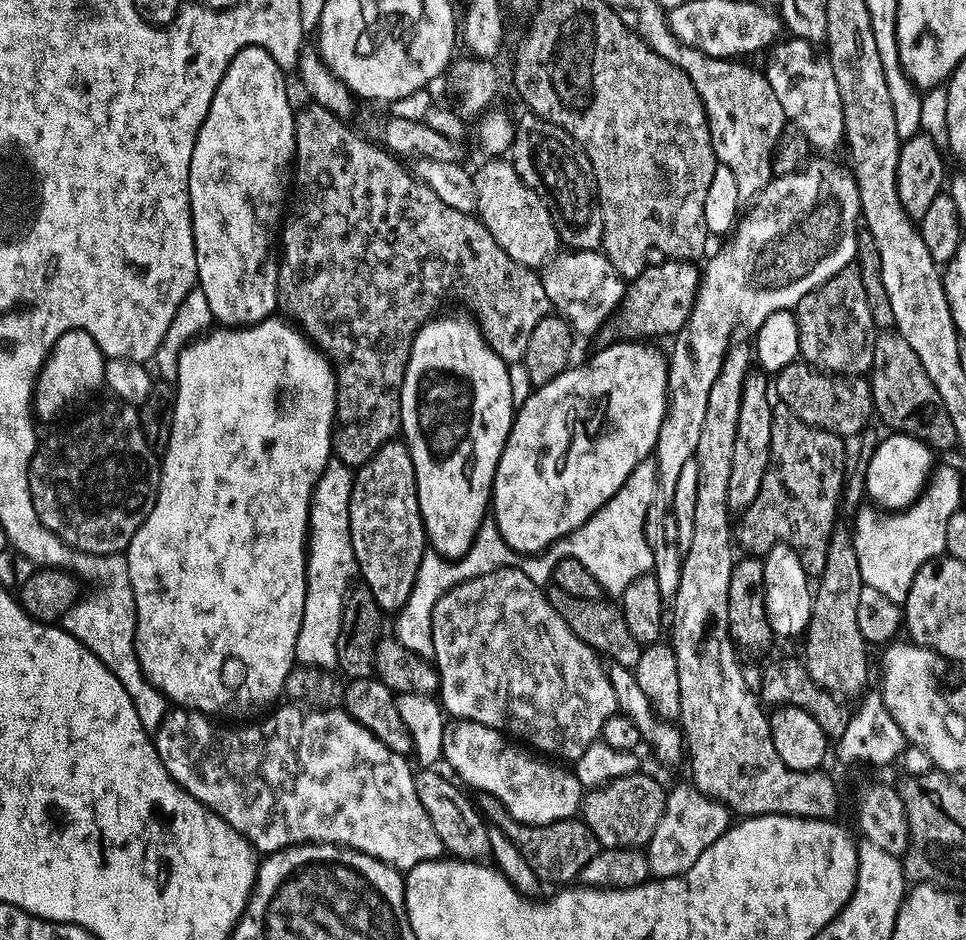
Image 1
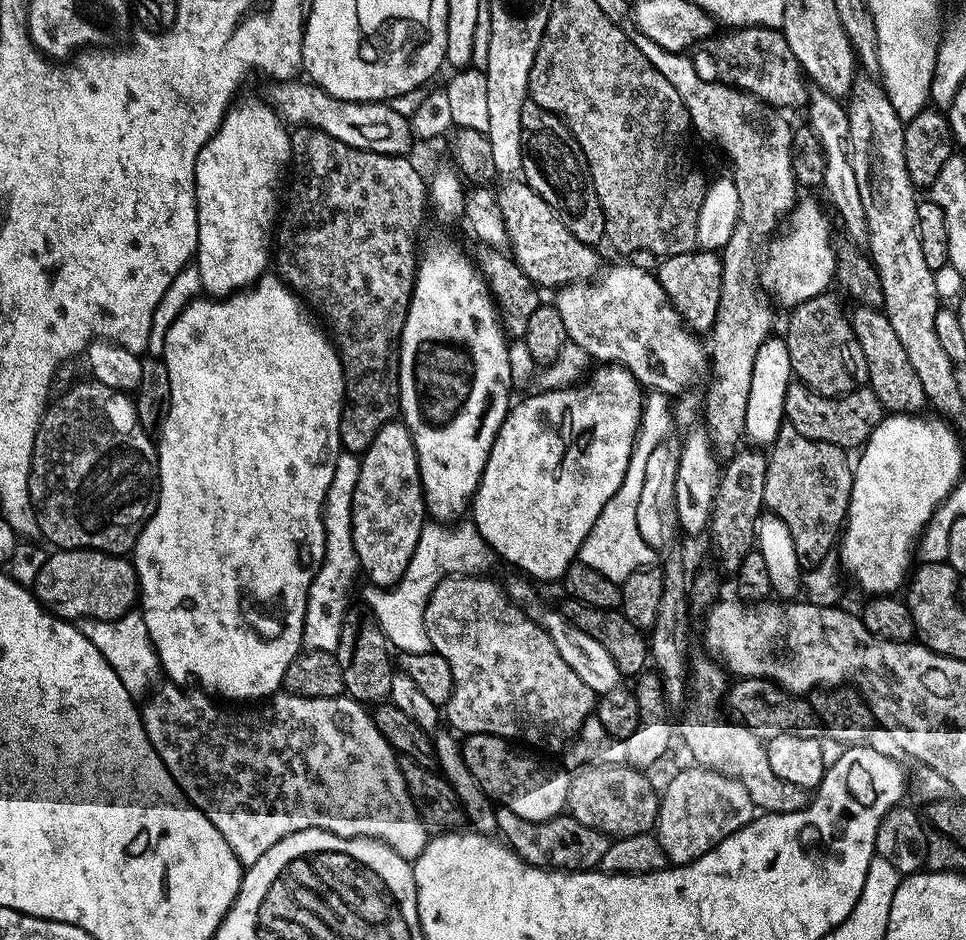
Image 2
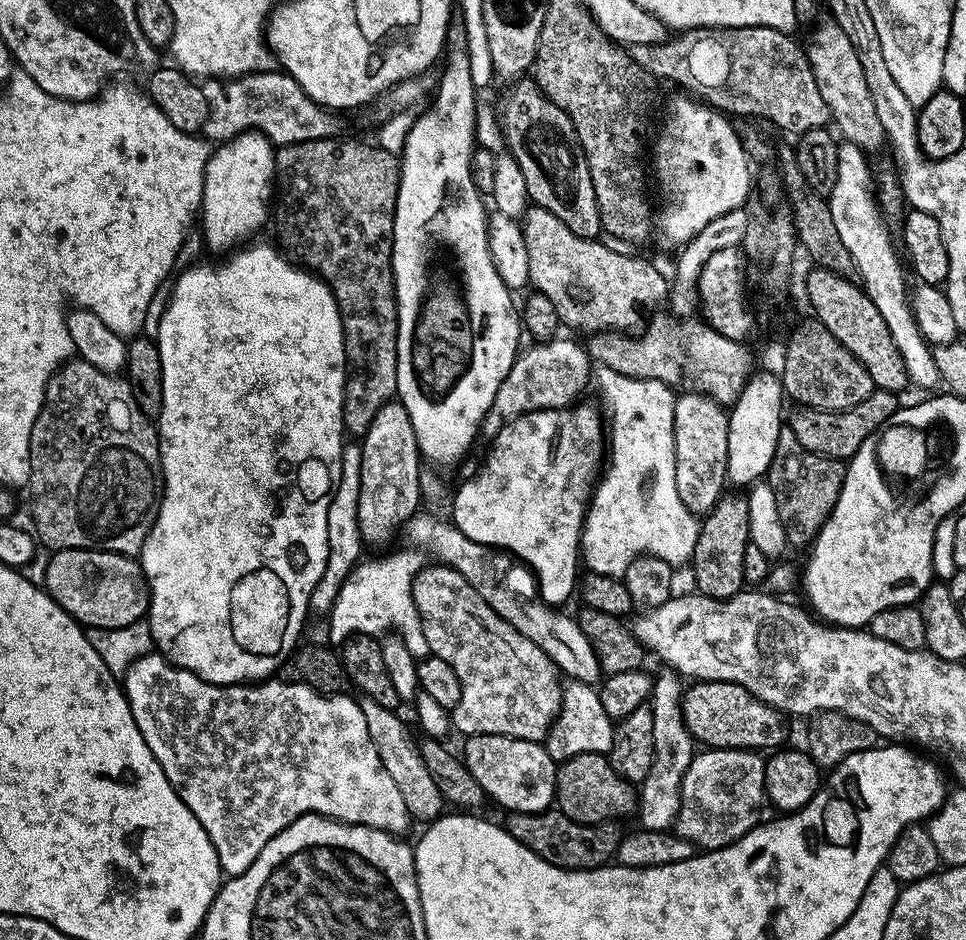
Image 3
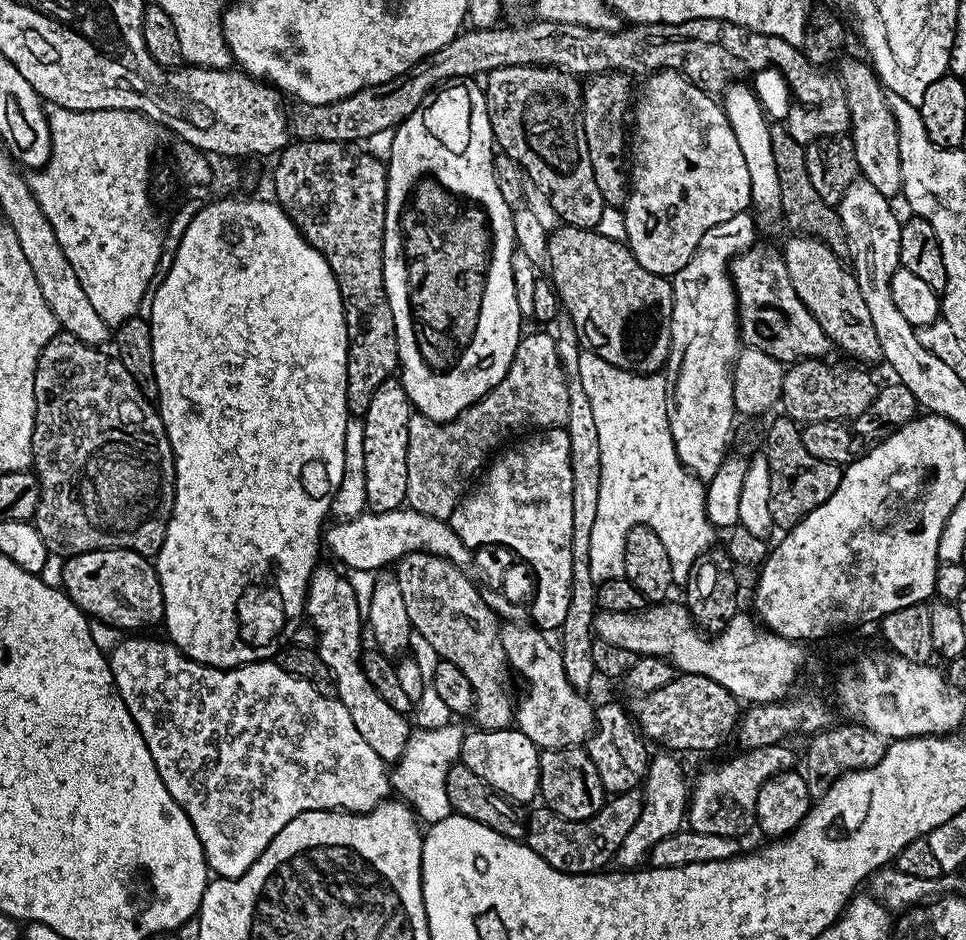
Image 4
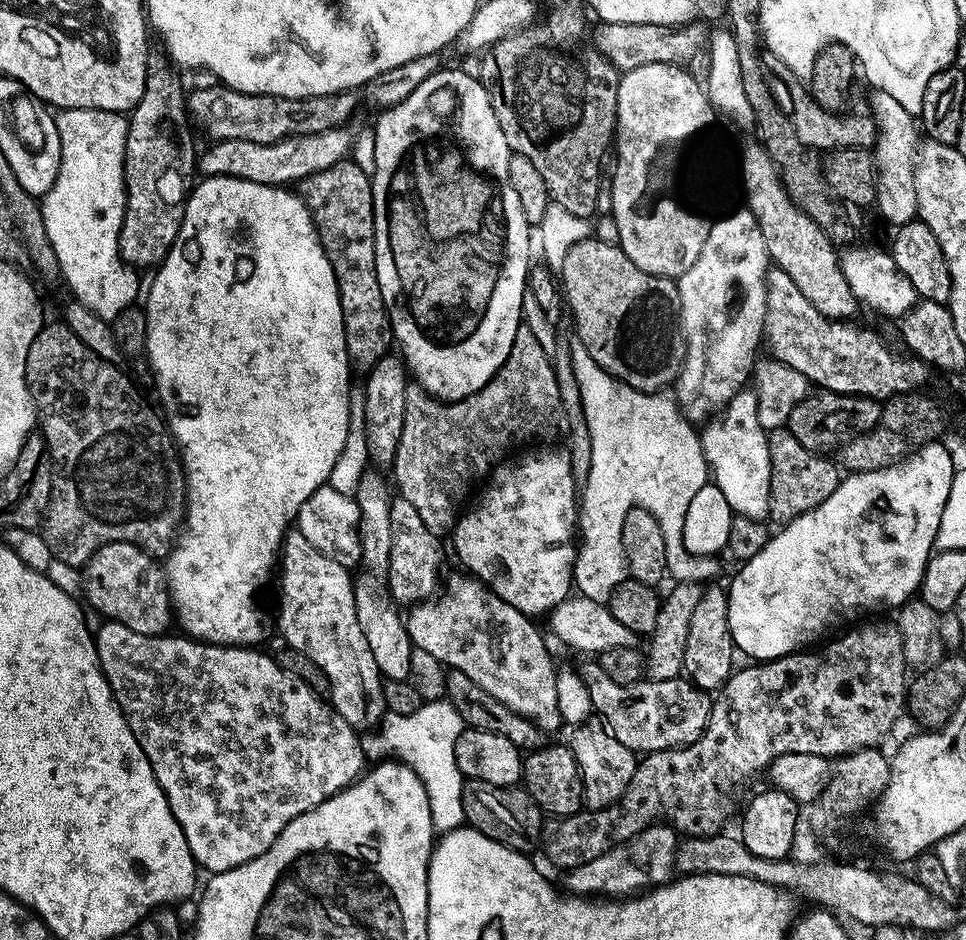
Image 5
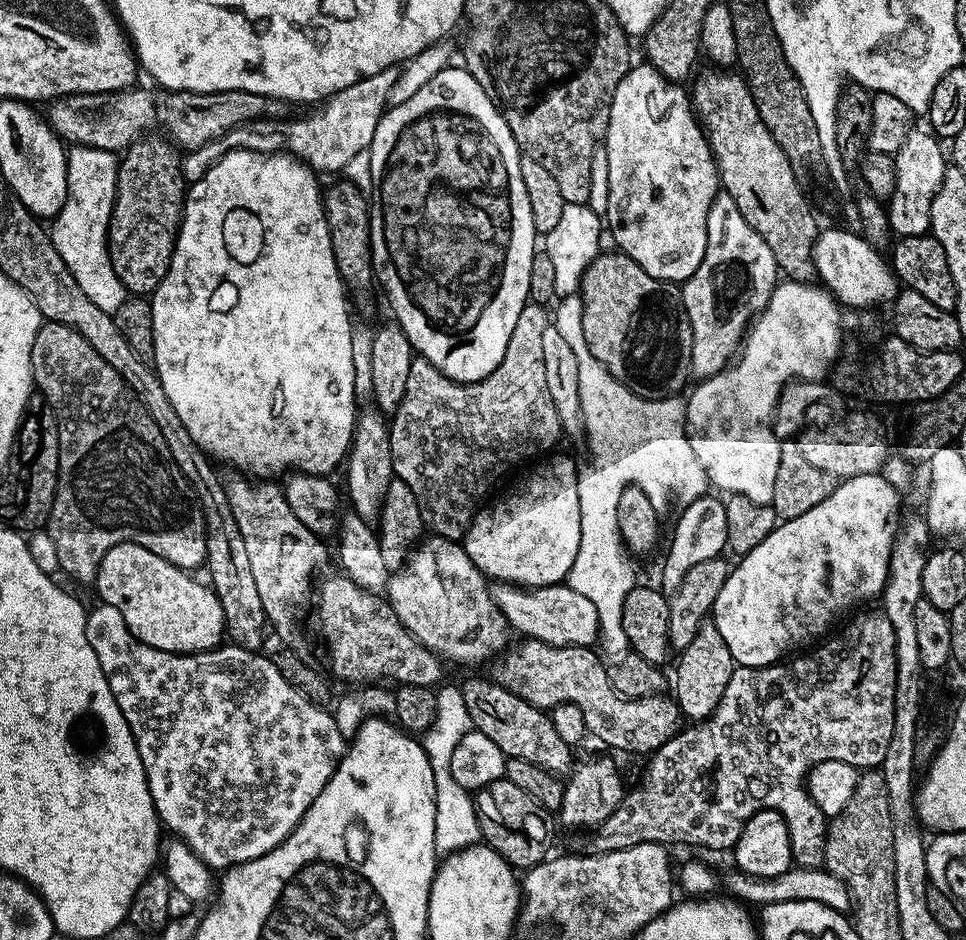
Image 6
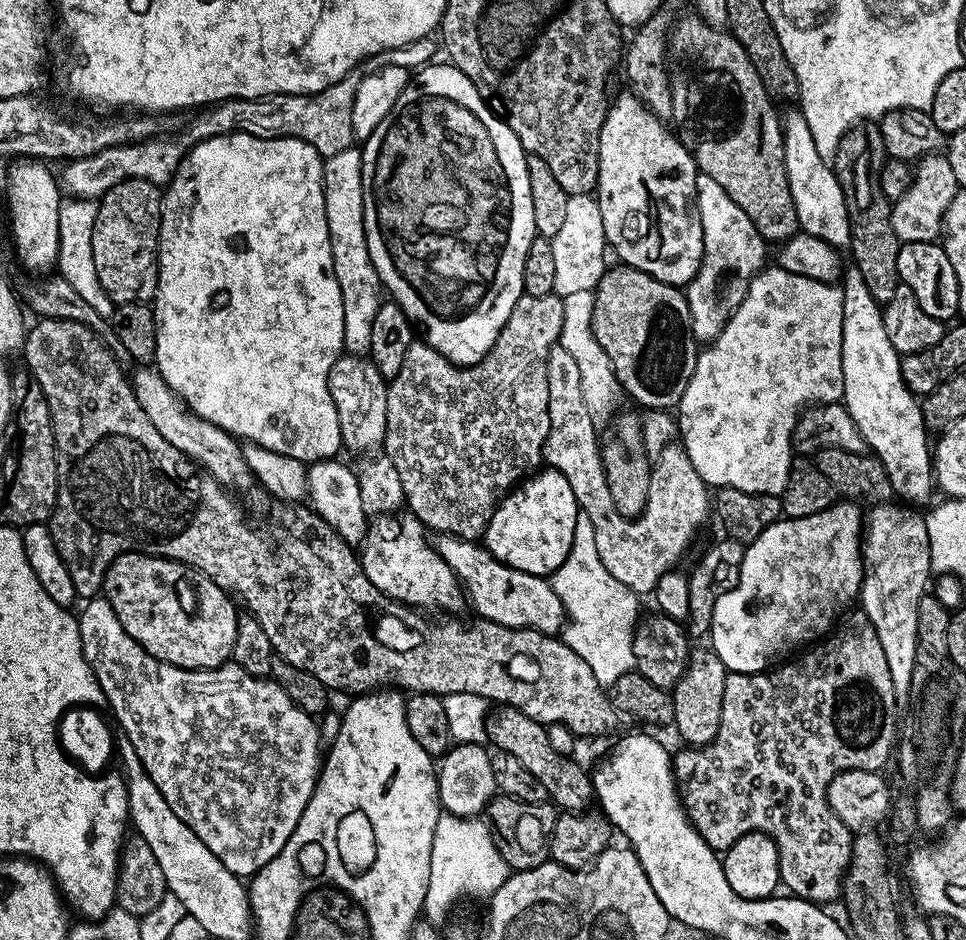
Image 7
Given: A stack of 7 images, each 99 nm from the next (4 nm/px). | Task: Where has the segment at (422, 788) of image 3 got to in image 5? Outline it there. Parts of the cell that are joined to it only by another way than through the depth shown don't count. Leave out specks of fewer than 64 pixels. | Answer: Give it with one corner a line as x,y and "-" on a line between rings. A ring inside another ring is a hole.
298,530
289,531
284,537
278,568
278,632
284,635
283,643
306,654
306,658
322,669
328,679
330,703
351,728
375,729
386,716
384,680
378,662
374,662
370,642
366,642
366,634
362,634
362,626
358,626
353,573
334,562
334,558
326,558
322,550
310,546

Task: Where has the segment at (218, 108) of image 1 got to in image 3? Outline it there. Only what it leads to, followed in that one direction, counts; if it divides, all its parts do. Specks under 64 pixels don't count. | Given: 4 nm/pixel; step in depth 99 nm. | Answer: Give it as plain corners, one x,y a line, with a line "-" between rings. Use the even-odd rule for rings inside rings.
249,131
223,141
208,157
200,203
204,216
202,240
207,251
209,248
212,252
227,253
251,241
255,237
252,235
267,222
268,207
274,204
276,153
277,149
263,133

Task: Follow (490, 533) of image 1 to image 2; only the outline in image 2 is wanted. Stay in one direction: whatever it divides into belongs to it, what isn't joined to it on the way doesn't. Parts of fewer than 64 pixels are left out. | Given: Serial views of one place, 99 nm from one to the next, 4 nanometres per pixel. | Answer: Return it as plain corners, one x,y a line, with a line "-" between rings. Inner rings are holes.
440,522
425,523
418,538
418,546
414,546
414,558
410,558
410,566
406,566
406,574
402,574
400,581
393,588
365,587
367,611
376,619
384,637
397,653
422,654
432,651
432,643
424,625
426,602
432,591
447,577
461,575
465,570
480,570
476,568
494,560
492,549
488,547
476,525
464,523
452,522
447,526

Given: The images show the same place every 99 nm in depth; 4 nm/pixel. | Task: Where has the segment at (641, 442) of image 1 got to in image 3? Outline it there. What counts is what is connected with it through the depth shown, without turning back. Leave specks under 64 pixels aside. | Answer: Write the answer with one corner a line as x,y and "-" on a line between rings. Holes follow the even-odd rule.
585,402
577,403
571,408
551,408
550,410
540,410
524,414
518,418
511,420
510,423
504,424
502,430
498,430
496,435
491,437
490,444
492,449
488,452
488,457
484,460
484,465
477,470
476,476
472,476
460,489
456,492
456,497
452,500
452,516
451,523
456,525
458,530
462,530
462,534
466,534
466,538
470,538
474,542
484,545
488,550
493,548
505,548
508,552
513,552
520,560
525,560
530,567
536,571
536,580
540,583
539,599
545,604
553,606
562,606
567,602
578,588
578,575
576,576
576,560
581,559
580,550
580,534
584,531
584,518
588,508
588,501
593,489
597,483
598,477
602,472
602,461
606,456
606,428
602,423
602,412
596,408
591,408

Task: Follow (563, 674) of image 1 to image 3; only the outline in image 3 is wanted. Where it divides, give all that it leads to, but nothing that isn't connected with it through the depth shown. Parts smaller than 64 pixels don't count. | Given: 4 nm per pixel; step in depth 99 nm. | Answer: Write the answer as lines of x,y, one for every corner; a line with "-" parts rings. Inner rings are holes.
436,562
424,567
412,579
412,597
429,653
446,658
462,686
462,698
450,712
453,729
464,738
509,736
543,741
564,700
556,664
499,617
458,570
446,564

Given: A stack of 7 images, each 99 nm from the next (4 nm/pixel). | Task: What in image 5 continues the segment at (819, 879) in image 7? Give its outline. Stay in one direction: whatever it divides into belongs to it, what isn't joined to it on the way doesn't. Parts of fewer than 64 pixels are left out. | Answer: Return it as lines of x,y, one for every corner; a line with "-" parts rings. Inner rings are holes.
872,618
872,621
869,622
869,624
864,624
861,626
861,628
852,628
849,627
847,631
848,633
845,634
844,637
841,638
841,640
836,640
833,642
832,645
829,646
829,648
824,648
821,650
821,652
812,652
816,650
801,650
798,652
792,653
791,656
781,656
779,660
774,660
771,662
760,662
757,663
755,666
748,666
752,668
744,668
741,670
733,671
732,675
729,676
727,682
725,682
723,688
719,689
715,693
714,699
712,700
712,713
710,714
710,718
708,719
708,726
706,730
703,732
703,734
698,737
693,744
687,744
684,748
667,748
666,750
662,750
661,752
649,752
647,755
643,757
639,761
639,764
637,766
637,770
634,772
634,778
631,779
630,784
626,786
625,793
622,794
620,798
614,803
609,805
608,808
604,809
598,809
596,811
589,811
589,810
581,810
576,813
574,813
573,816
561,816
559,818
548,818
545,819
544,822
544,830
542,833
542,852
545,852
546,855
548,855
548,860
550,863
553,864
556,868
564,868
563,870
571,870
574,868
577,868
578,866
586,866
586,862
594,862
594,858
602,858
602,854
606,854
608,851
613,848
615,844
624,844
627,842
627,840
633,840
634,837
636,837
638,834
642,834
642,830
646,830
650,827
651,824
655,824
660,821
667,821
671,827
675,828
677,833
683,834
685,837
690,836
719,836
721,833
725,831
724,823
728,820
728,803
732,800
732,795
735,794
736,788
740,788
743,786
744,783
747,782
747,780
752,780
755,778
756,775
759,774
760,771
771,769
772,764
777,760
778,757
780,757
782,754
814,754
815,756
822,756
825,758
839,758
841,756
845,756
848,752
857,752
858,750
862,750
863,748
875,748
877,745
879,745
881,742
879,740
884,740
888,736
888,731
891,730
892,727
896,724
896,719
899,718
900,715
905,715
906,712
906,693
909,689
909,683
910,683
910,669
908,666
908,663
906,662
906,658
902,654
902,634
897,630
895,623
889,622
888,624
884,620
876,620
880,618

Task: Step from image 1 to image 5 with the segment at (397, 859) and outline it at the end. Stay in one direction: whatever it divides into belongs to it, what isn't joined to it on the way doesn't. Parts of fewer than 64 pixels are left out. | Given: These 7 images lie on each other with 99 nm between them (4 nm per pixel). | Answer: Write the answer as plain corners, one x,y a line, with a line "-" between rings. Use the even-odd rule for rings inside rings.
104,620
101,623
101,628
98,627
94,632
94,639
96,641
96,653
100,659
100,669
104,671
106,682
110,686
112,696
118,702
118,706
122,710
122,714
128,720
130,730
134,734
134,738
138,738
138,742
142,746
142,750
146,754
146,758
151,762
154,774
158,778
158,782
162,786
162,790
166,794
166,798
170,802
170,810
174,814
174,818
178,822
178,826
182,826
182,834
186,834
186,842
190,846
190,854
196,859
197,865
201,869
205,868
205,873
215,874
218,872
225,872
231,868
236,868
239,864
250,862
254,858
258,858
258,854
265,852
269,846
274,842
274,838
278,838
278,834
282,834
282,830
294,818
298,818
302,814
306,814
310,809
318,807
322,802
326,802
334,794
338,794
343,788
349,788
354,781
359,780
362,773
366,768
366,757
362,747
361,737
358,735
357,729
351,728
348,723
342,719
332,707
327,699
317,696
314,690
310,690
310,686
306,686
306,682
294,679
290,674
286,674
283,670
276,665
275,659
271,655
267,656
266,653
260,652
264,650
253,650
248,646
221,646
218,644
205,644
197,642
183,634
165,634
163,636
147,636
146,634
138,634
134,630
130,630
126,626
122,626
116,620

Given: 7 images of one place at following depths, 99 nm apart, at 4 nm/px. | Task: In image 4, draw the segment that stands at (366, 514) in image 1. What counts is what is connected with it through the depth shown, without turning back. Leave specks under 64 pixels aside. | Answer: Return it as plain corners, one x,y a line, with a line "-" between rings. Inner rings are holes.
393,378
382,382
370,401
370,410
362,417
364,422
364,469
366,470
367,507
374,512
389,512
406,504
406,446
410,418
414,409
404,385

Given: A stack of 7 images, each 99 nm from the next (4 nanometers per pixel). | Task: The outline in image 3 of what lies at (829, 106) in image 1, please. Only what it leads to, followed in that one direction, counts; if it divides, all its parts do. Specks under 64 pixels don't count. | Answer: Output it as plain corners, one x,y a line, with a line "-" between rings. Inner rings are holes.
847,142
841,143
838,147
838,178
834,182
834,190
826,197
830,206
830,218
834,218
834,227
838,230
838,238
842,238
842,246
850,250
850,258
856,267
855,275
862,285
865,294
878,306
878,314
882,314
883,321
886,322
886,330
890,330
890,338
894,340
894,346
898,348
898,354
906,366
906,374
913,385
920,388
937,387
940,384
938,366
934,366
934,354
923,334
918,330
916,319
912,317
912,306
910,303
909,285
904,285
905,267
896,258
898,248
892,245
892,236
888,233
888,228
884,225
884,216
880,213
881,205
874,195
874,174
868,170
869,157
858,146

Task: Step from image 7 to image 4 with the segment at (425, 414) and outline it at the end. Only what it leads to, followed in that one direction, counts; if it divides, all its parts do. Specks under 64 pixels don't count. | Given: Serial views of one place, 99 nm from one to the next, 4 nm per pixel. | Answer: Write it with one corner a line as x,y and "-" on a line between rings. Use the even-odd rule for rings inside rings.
548,330
540,331
544,332
532,332
529,336
528,333
521,335
514,358
510,362
510,370
506,370
506,378
502,378
498,386
491,388
477,404
471,404
455,419
437,422
419,414
412,415
406,446
407,507
426,514
430,518
448,520
465,495
466,489
473,483
472,475
476,471
479,473
489,463
490,457
497,449
516,438
511,438
511,436
516,436
519,432
528,432
531,428
547,430
565,427
567,415
570,414
567,378
560,364
555,335

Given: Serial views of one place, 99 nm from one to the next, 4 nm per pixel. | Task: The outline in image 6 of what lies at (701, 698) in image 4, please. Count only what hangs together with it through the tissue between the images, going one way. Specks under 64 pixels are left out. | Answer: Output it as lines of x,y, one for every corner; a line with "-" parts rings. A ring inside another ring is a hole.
527,638
521,639
519,642
521,644
513,643
499,657
499,659
501,658
500,665
497,666
496,673
494,673
496,683
504,688
509,688
511,692
518,694
522,699
529,700
534,706
545,710
557,708
560,704
578,706
585,718
587,731
592,736
593,734
596,735
606,747
617,748
620,752
645,752
645,754
651,754
657,748
661,748
670,737
676,735
681,727
680,707
676,704
675,699
668,697
667,700
667,695
664,694
647,696
637,700
626,700
623,696
620,696
610,682
606,664
603,664
592,653
593,649
591,647
554,646
541,640
529,640

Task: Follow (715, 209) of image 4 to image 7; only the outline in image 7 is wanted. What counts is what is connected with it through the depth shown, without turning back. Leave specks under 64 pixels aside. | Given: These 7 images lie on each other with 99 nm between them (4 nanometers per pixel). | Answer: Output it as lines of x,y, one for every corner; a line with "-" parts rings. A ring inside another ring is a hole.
625,90
605,113
599,134
599,182
596,199
609,247
627,267
640,269
667,284
686,286
696,277
704,257
704,231
696,209
696,160
661,117
655,116
637,94

